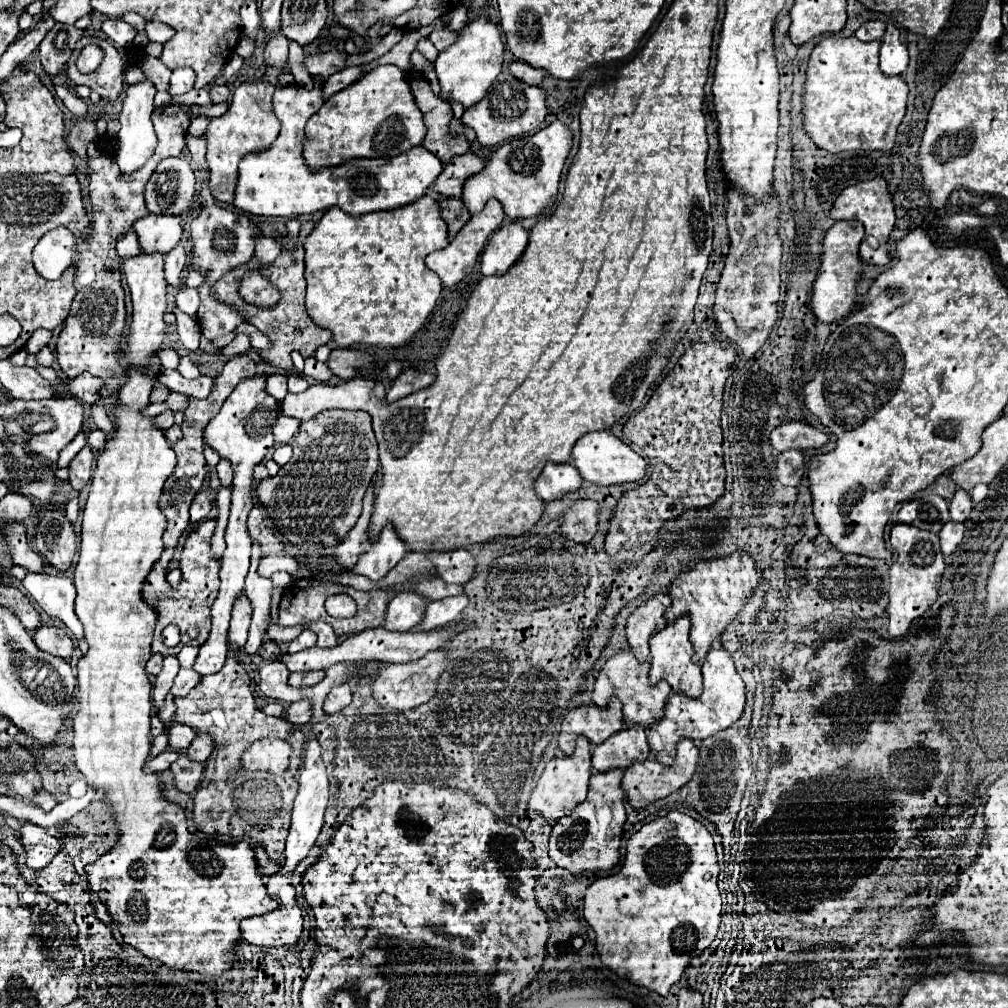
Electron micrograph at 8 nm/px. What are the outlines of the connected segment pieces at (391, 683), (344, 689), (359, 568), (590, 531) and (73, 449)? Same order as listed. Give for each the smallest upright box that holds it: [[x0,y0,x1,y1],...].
[[372,651,448,711],[324,683,352,715],[354,525,408,581],[562,501,600,543],[58,433,86,467]]

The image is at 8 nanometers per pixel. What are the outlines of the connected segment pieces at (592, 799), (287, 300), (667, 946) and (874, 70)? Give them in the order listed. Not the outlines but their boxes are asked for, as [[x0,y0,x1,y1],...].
[[548,769,626,875],[212,221,314,373],[584,811,722,997],[804,37,908,153]]

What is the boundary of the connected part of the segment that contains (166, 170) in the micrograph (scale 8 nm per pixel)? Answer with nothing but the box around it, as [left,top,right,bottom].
[146,157,196,215]

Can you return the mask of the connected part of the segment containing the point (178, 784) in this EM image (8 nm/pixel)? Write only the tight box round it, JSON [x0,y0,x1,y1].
[170,755,204,793]

